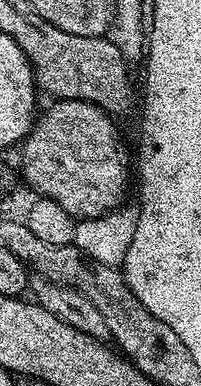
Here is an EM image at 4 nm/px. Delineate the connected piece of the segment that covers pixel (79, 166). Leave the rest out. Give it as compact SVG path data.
M57 99L49 102L49 107L39 112L38 118L32 124L32 130L28 132L28 136L24 138L20 151L20 167L19 174L36 190L37 196L45 199L52 199L58 205L62 205L62 209L66 209L66 213L70 213L72 218L79 221L82 219L97 219L102 217L108 211L114 211L117 207L125 202L124 194L128 191L128 163L124 160L124 151L120 148L120 135L116 132L113 116L101 109L98 105L87 103L81 99Z

